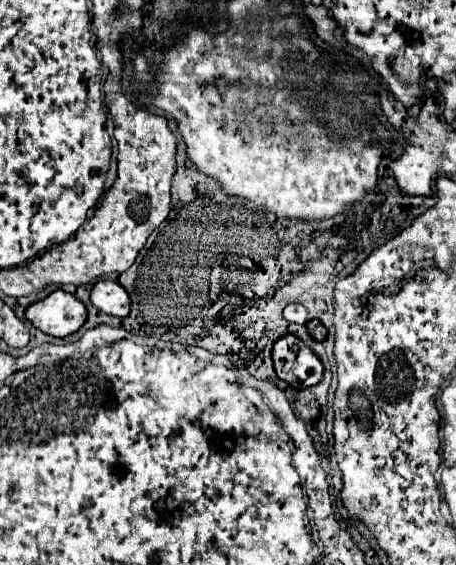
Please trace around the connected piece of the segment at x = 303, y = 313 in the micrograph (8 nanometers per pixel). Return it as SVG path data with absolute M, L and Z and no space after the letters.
M289 304L283 310L283 318L287 322L295 322L295 324L305 324L307 322L307 310L301 304Z

